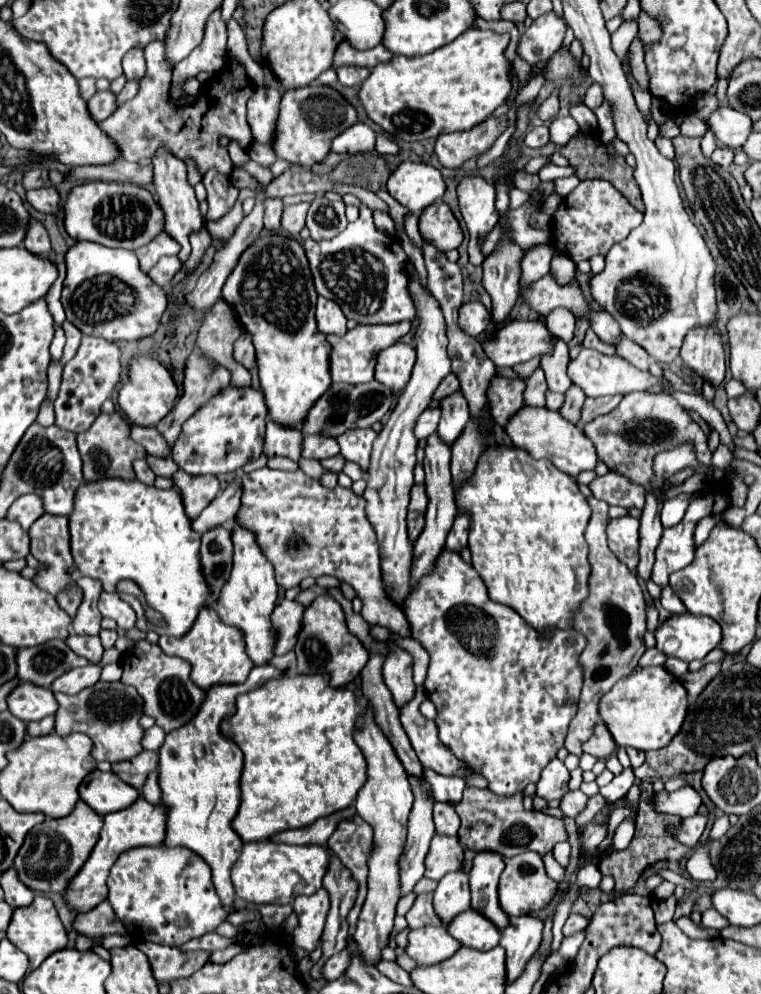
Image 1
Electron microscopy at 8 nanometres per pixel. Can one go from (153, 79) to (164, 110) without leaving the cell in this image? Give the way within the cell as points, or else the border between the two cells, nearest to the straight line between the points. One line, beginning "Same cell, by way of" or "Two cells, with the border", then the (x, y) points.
Same cell, by way of (157, 94)

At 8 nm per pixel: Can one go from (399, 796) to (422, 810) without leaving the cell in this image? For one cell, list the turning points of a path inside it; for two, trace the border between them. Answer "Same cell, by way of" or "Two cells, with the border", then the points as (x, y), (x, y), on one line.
Two cells, with the border (400, 887), (399, 857), (402, 853), (402, 850), (404, 849), (407, 840), (407, 821), (414, 803), (414, 793), (409, 781), (409, 777)

